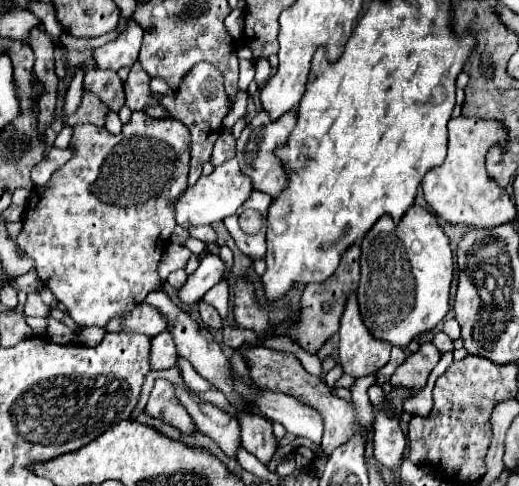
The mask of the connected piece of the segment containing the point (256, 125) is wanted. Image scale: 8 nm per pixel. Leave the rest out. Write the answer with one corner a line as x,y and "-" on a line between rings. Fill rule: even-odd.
261,110
241,132
237,140
237,160
241,164
241,172
251,178
253,190
265,192
275,198
285,188
285,170
281,168
281,162
275,156
275,146
283,144
287,136
293,132
293,128
295,128
295,114
287,112
277,122
269,122
267,112

